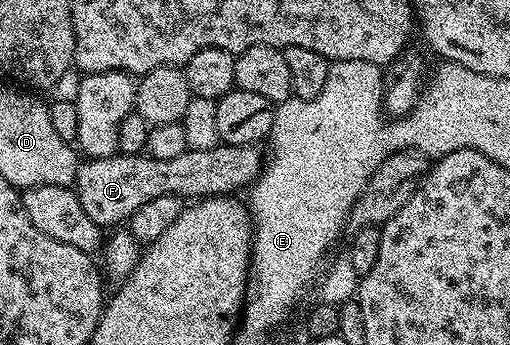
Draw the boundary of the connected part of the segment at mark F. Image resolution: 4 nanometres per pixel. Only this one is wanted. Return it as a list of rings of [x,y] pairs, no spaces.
[[[219,145],[209,150],[189,150],[182,152],[182,156],[170,156],[170,160],[158,160],[143,154],[111,154],[109,158],[90,158],[81,161],[76,168],[76,181],[74,189],[78,200],[82,204],[86,216],[94,220],[101,228],[116,226],[127,223],[131,214],[138,212],[146,200],[154,200],[158,196],[174,196],[181,200],[199,200],[213,196],[232,196],[245,188],[251,187],[252,183],[260,177],[260,171],[266,165],[266,158],[260,155],[261,147],[255,146],[226,146]]]

